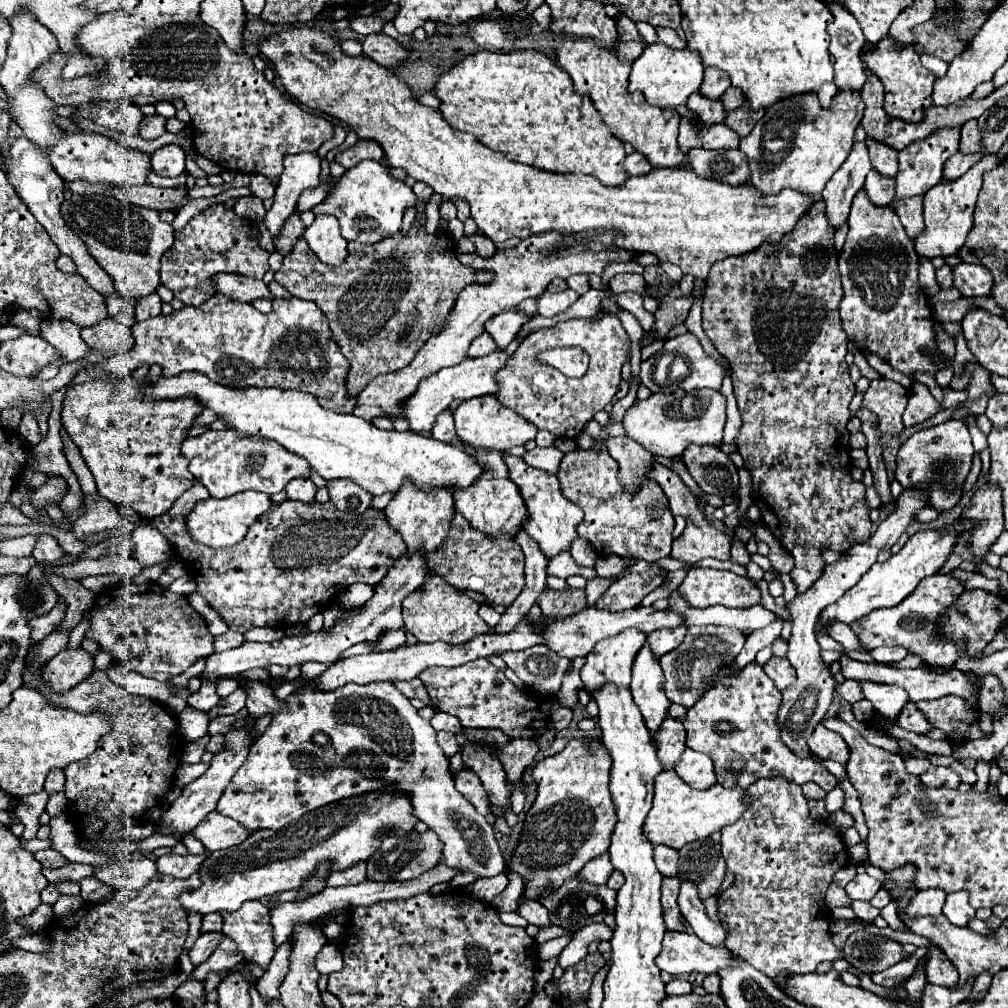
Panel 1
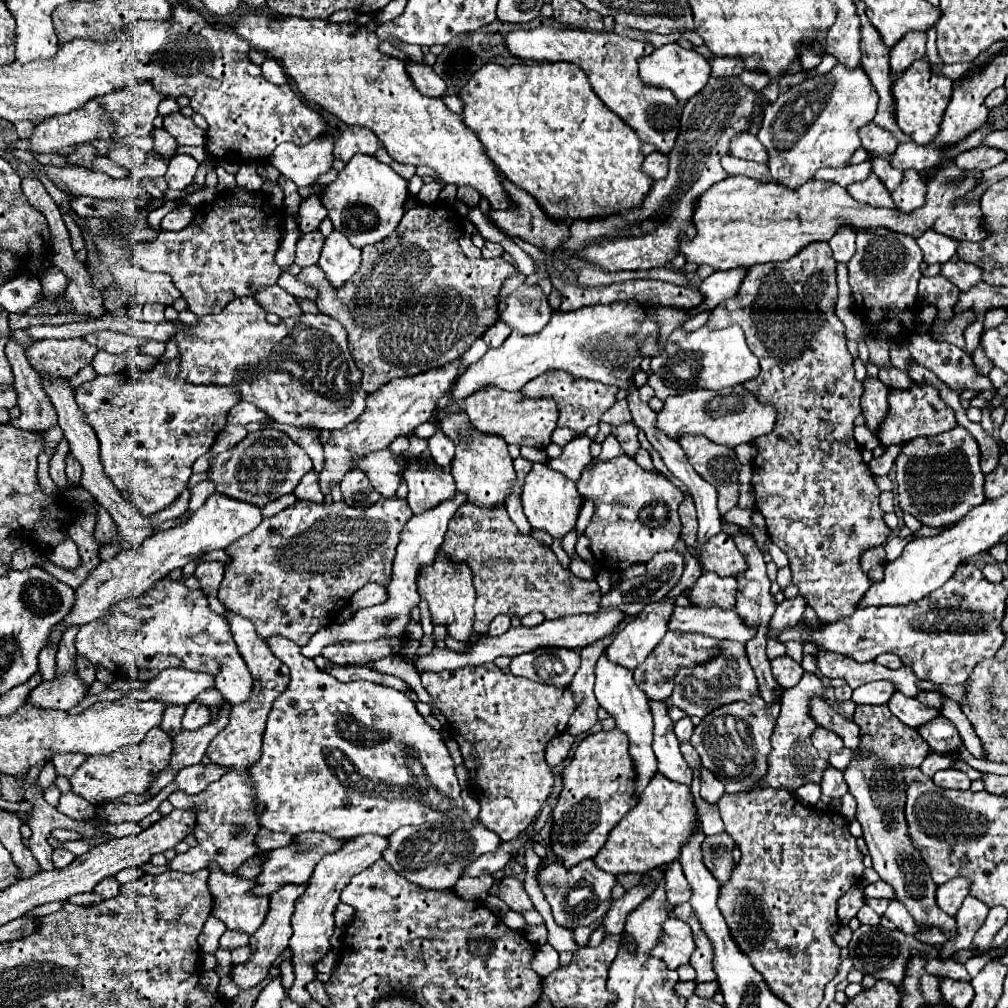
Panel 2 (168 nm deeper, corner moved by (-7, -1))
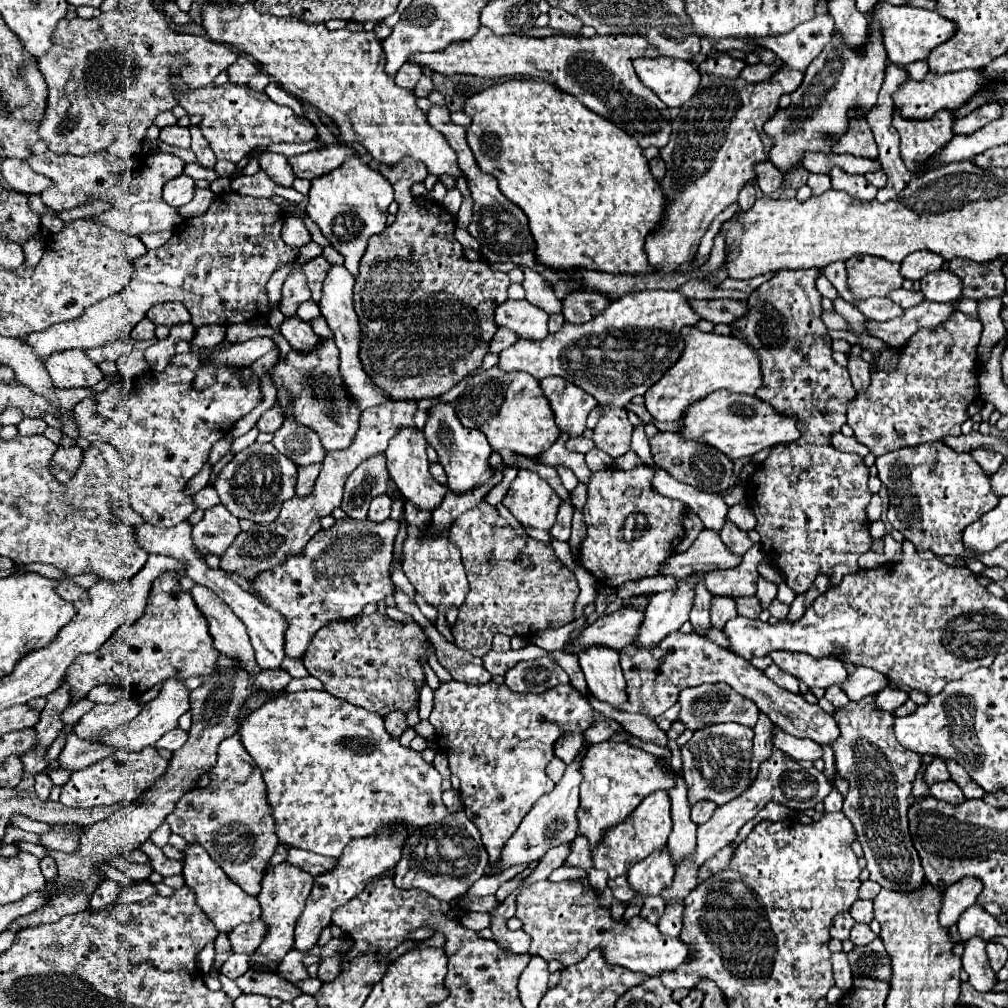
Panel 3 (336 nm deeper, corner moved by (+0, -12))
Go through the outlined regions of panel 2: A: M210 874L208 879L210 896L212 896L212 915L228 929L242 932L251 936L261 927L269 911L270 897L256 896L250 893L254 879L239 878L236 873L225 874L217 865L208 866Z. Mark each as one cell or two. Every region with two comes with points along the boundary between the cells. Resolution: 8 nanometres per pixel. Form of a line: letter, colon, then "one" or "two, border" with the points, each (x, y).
A: one

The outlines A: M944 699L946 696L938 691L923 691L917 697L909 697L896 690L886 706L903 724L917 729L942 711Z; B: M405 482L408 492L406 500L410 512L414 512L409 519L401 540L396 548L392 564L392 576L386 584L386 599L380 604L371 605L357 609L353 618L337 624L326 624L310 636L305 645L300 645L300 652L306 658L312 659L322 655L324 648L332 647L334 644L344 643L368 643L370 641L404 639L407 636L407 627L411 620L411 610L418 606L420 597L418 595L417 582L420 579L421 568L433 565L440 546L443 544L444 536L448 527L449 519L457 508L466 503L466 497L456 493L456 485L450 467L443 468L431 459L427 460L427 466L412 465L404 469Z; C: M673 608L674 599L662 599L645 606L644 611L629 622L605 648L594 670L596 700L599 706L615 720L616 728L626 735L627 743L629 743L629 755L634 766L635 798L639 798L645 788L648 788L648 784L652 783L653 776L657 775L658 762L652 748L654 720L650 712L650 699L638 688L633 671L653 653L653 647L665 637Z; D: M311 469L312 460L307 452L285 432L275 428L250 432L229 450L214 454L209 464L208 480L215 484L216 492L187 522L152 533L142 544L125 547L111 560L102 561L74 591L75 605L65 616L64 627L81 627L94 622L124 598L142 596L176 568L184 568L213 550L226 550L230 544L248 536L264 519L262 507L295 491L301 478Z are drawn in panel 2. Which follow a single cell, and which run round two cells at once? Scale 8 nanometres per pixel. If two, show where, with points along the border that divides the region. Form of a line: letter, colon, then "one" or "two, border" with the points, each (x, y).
A: two, border (916, 699), (928, 706), (939, 711)
B: two, border (456, 494), (435, 507), (414, 515)
C: two, border (604, 652), (605, 657), (610, 662), (632, 671)
D: two, border (216, 490), (218, 493), (228, 495), (243, 502), (255, 503), (261, 507)

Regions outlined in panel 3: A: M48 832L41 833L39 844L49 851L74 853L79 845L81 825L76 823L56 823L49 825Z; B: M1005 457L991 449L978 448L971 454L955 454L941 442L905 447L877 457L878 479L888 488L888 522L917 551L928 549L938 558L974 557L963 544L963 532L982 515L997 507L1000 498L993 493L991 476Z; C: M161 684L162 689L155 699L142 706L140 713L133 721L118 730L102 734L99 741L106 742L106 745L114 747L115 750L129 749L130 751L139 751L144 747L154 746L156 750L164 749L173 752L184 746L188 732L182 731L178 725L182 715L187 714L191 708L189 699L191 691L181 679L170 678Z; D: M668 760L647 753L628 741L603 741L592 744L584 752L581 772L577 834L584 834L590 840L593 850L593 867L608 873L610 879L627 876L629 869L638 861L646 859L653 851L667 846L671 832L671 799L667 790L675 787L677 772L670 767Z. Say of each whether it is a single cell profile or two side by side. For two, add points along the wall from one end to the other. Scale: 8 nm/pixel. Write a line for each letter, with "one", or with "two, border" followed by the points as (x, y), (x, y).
A: one
B: two, border (972, 453), (971, 457), (991, 475)
C: two, border (177, 728), (167, 731), (152, 745)
D: two, border (666, 790), (660, 789), (650, 792), (622, 822), (612, 825), (591, 848)

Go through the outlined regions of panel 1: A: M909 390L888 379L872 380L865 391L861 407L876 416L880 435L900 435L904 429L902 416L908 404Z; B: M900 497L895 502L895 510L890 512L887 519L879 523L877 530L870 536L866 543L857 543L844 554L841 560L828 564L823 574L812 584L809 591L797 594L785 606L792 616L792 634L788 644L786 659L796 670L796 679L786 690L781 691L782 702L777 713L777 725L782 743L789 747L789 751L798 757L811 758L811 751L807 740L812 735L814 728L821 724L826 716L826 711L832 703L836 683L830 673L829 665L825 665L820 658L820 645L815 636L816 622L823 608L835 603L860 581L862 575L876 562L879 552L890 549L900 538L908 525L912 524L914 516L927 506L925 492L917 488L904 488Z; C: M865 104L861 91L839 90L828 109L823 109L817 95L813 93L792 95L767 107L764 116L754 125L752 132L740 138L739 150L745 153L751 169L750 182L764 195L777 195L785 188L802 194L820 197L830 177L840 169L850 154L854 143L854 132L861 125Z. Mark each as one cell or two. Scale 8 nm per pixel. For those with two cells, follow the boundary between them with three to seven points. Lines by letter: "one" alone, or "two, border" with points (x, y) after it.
A: one
B: one
C: one

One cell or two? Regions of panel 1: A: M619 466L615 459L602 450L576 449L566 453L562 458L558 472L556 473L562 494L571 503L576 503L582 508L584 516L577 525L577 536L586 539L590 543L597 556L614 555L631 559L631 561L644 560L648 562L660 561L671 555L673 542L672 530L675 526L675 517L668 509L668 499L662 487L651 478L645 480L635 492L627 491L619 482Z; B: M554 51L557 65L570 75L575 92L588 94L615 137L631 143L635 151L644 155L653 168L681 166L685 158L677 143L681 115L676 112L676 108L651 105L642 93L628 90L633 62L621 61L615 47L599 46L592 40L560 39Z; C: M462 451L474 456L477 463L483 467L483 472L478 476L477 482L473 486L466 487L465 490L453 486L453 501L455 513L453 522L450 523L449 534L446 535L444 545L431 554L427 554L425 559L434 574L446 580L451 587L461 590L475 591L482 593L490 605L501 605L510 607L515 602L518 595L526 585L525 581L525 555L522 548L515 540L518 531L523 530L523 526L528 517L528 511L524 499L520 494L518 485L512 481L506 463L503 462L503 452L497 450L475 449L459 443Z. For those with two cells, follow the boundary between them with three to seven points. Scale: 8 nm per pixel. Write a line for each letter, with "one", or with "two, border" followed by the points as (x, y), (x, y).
A: one
B: one
C: two, border (455, 512), (483, 533), (493, 537), (506, 536), (514, 539)

